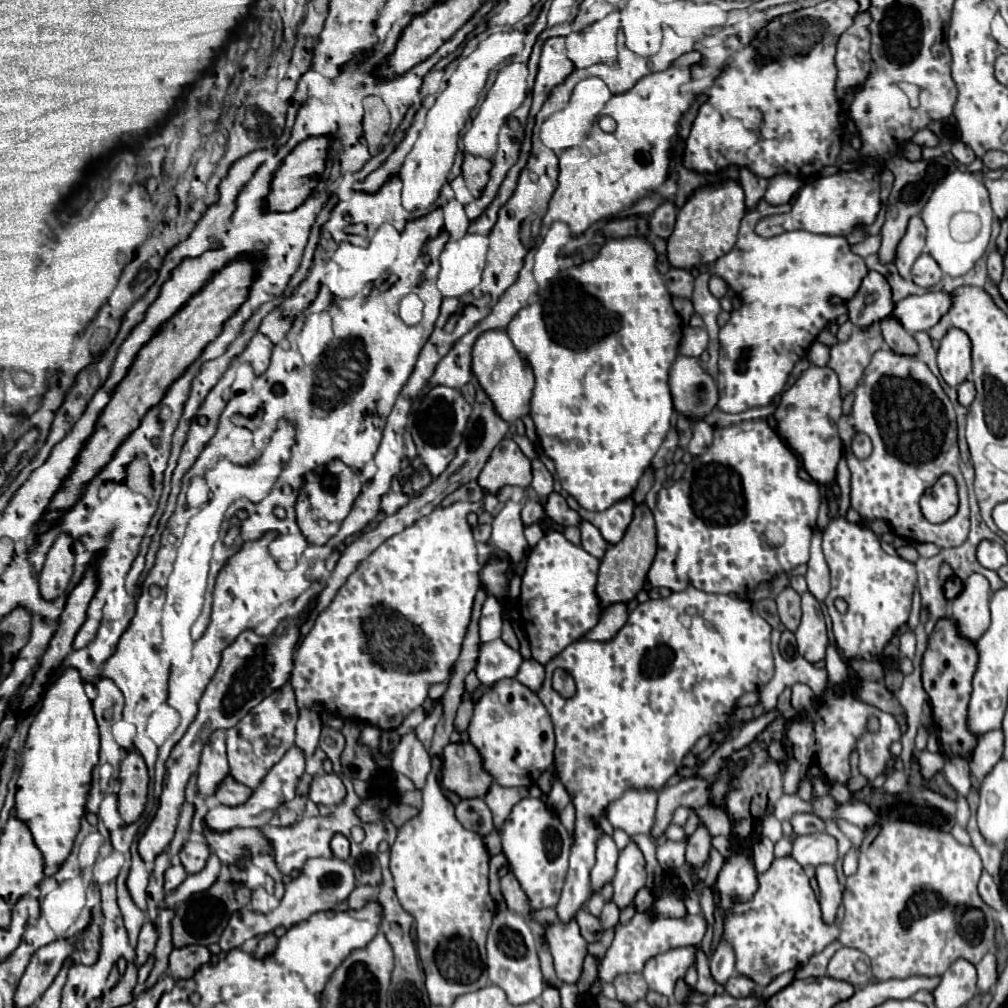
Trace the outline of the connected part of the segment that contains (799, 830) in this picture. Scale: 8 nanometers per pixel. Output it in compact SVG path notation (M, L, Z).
M794 813L790 823L792 823L792 829L796 835L808 835L808 833L824 831L824 821L812 813Z

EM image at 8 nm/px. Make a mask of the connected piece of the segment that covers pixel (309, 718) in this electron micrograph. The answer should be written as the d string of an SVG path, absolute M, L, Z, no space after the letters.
M304 707L296 723L296 745L302 747L306 757L310 757L318 747L320 729L322 729L322 721L318 711L314 711L314 707Z

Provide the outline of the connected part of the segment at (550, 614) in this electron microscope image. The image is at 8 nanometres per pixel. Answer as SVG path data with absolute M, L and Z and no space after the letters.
M546 531L526 561L520 593L522 627L532 647L532 657L546 665L564 647L580 639L600 619L600 601L596 597L596 577L600 561L581 546L572 547L570 541L556 543L556 532Z

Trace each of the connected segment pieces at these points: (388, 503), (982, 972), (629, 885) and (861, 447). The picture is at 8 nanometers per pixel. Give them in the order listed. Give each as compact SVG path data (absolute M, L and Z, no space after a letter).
M390 491L390 493L386 493L386 495L382 497L382 501L380 501L380 511L382 511L384 515L394 515L394 513L396 513L398 509L402 509L410 499L412 499L412 497L406 495L406 493L402 493L402 491Z
M986 953L984 959L976 965L978 969L978 987L982 991L990 991L990 987L996 983L998 979L998 971L996 971L996 957L992 953Z
M630 841L618 857L616 875L612 879L614 885L614 901L620 909L624 909L636 895L638 889L642 889L646 883L646 871L644 871L644 855L638 849L634 841Z
M856 433L854 439L852 439L852 445L850 445L852 453L858 457L858 459L864 459L872 453L872 443L870 443L870 437L864 435L864 433Z

